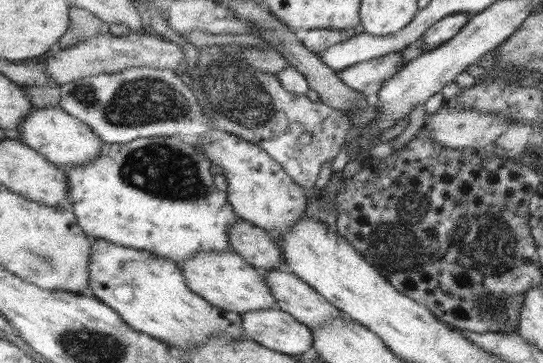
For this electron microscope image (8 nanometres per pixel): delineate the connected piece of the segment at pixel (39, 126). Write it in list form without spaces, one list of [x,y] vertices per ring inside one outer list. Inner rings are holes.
[[[61,106],[34,108],[32,113],[23,119],[18,130],[26,145],[37,150],[38,153],[45,154],[50,161],[63,168],[89,164],[101,156],[100,152],[105,144],[88,123],[70,115]]]

